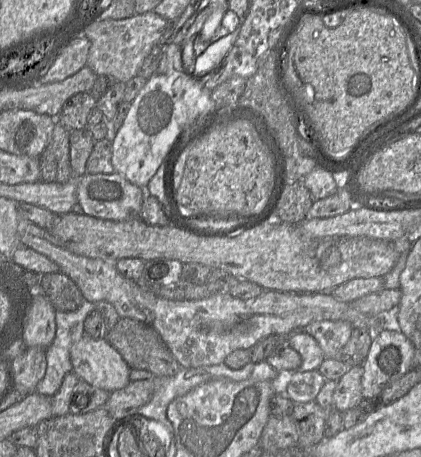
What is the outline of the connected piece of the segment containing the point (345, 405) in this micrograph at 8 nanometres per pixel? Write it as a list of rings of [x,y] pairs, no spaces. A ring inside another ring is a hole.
[[[355,366],[337,381],[333,394],[333,407],[344,413],[357,407],[364,399],[362,395],[362,366]]]

